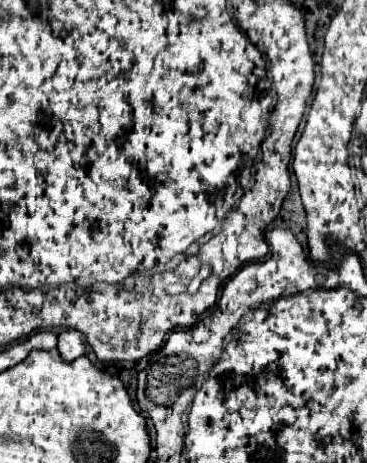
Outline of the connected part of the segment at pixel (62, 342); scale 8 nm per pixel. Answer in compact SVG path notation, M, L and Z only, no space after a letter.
M62 331L58 335L58 351L66 363L78 359L80 355L84 355L82 335L78 331Z

